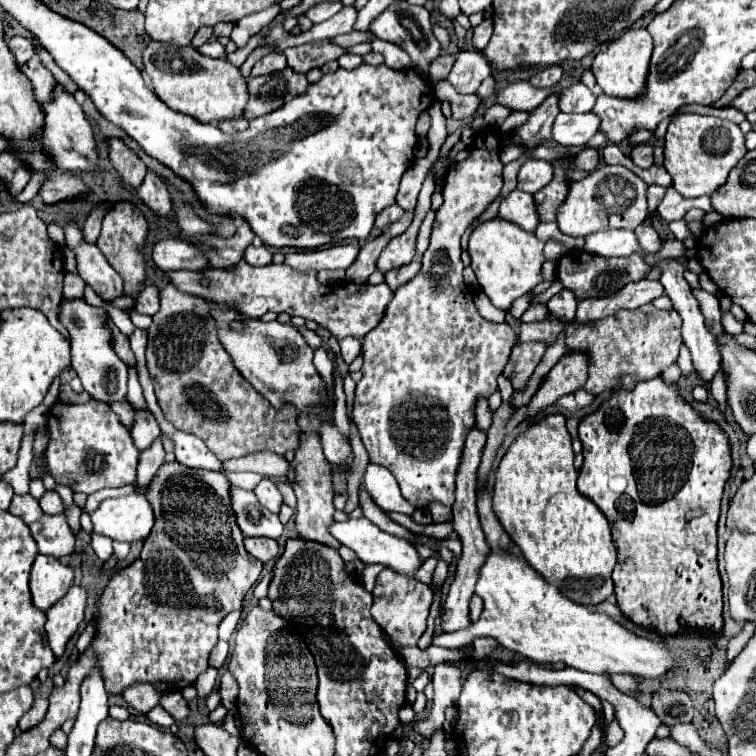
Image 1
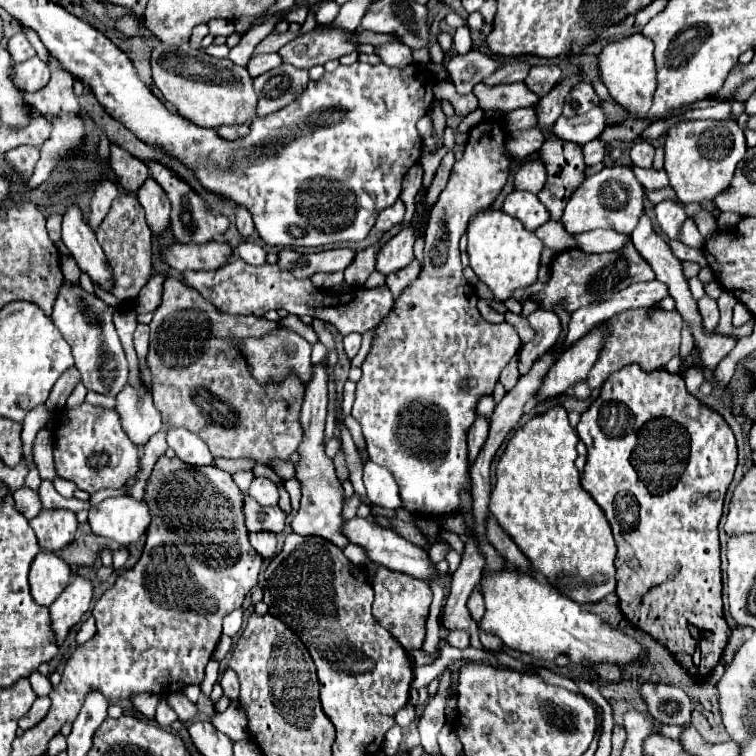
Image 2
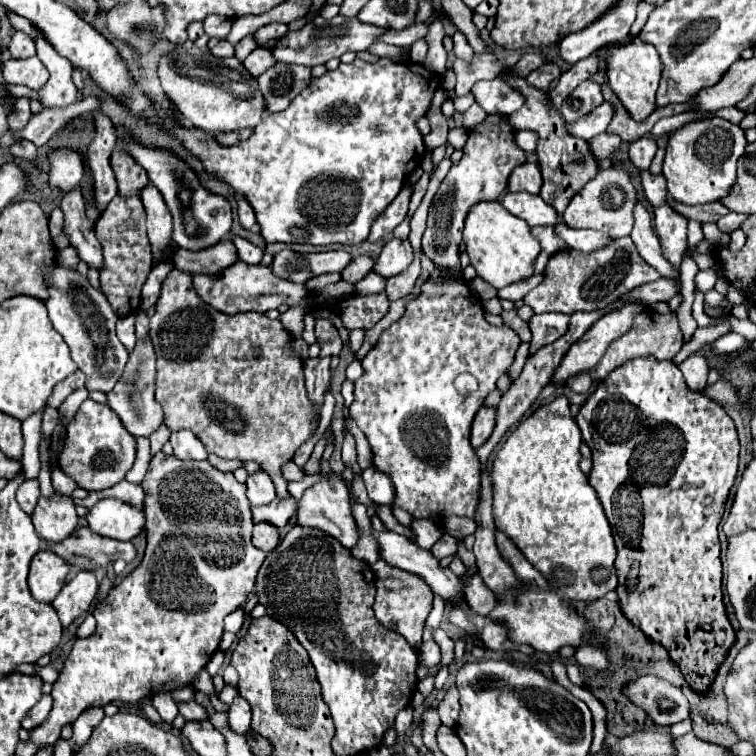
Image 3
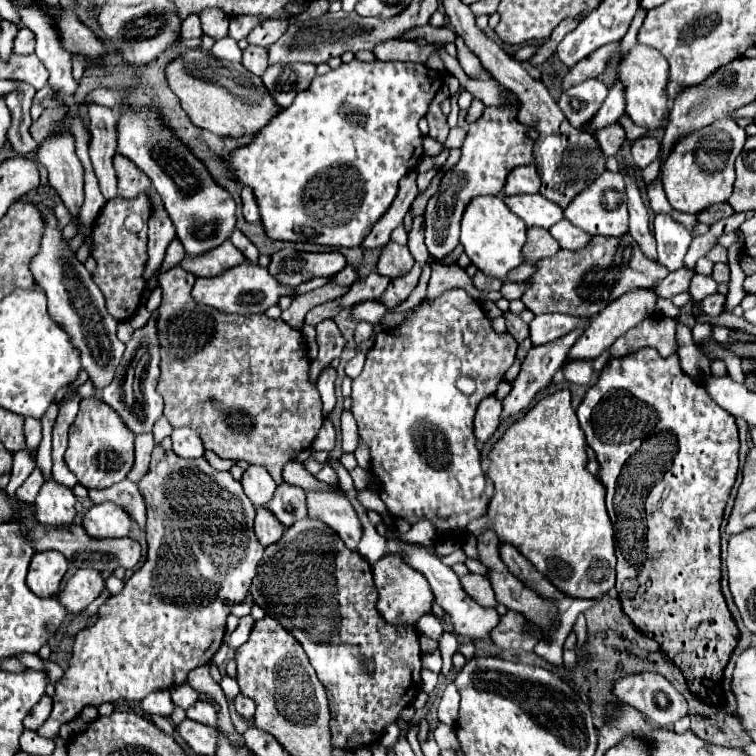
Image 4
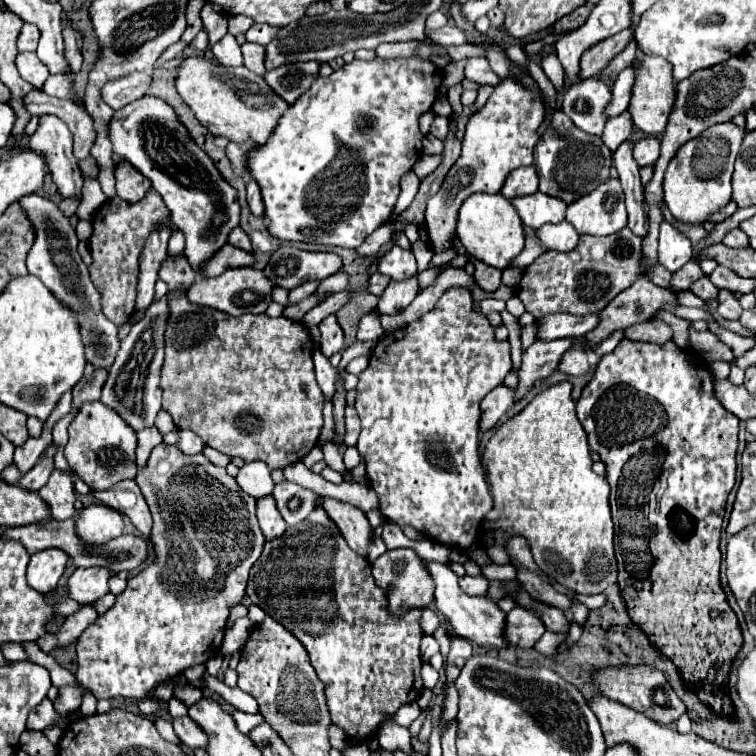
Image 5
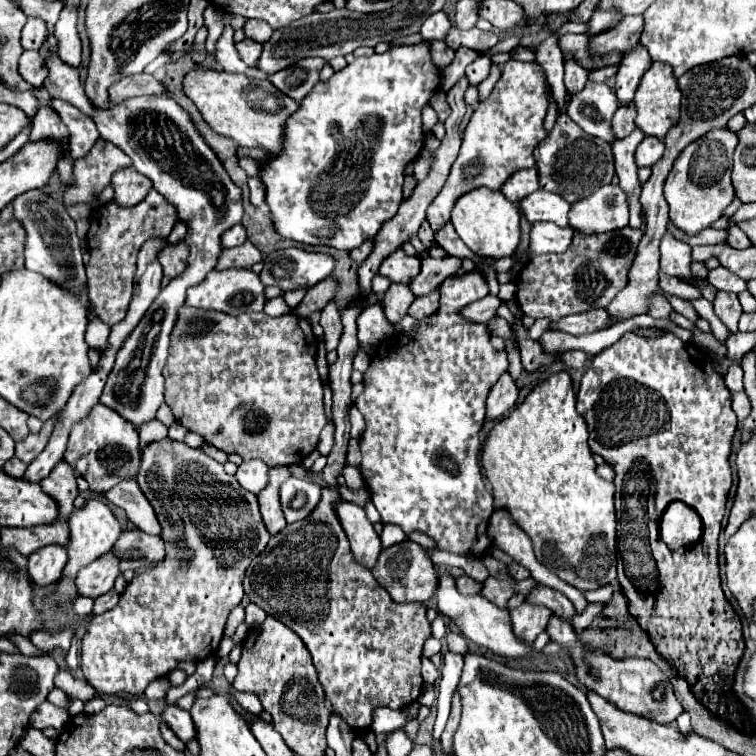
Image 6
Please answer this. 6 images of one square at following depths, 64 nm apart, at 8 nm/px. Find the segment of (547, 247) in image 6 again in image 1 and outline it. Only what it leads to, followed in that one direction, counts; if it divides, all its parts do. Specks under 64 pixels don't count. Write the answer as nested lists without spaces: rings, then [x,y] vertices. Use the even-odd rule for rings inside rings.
[[[604,230],[584,238],[584,250],[598,256],[630,256],[638,250],[638,240],[632,230]]]

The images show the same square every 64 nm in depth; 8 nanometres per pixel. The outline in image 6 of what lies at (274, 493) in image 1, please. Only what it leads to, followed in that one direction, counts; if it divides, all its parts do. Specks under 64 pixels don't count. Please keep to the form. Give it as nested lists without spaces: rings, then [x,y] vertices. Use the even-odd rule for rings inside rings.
[[[254,458],[254,460],[246,460],[238,466],[238,472],[236,472],[236,480],[240,482],[242,488],[250,490],[252,494],[258,494],[266,482],[268,482],[268,466]]]

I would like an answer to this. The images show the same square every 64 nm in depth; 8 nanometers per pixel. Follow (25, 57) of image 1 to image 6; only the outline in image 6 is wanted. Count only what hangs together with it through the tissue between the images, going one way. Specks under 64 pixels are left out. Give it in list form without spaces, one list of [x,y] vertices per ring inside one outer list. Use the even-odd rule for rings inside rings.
[[[28,18],[22,30],[22,46],[26,50],[38,50],[48,38],[48,28],[42,18]]]

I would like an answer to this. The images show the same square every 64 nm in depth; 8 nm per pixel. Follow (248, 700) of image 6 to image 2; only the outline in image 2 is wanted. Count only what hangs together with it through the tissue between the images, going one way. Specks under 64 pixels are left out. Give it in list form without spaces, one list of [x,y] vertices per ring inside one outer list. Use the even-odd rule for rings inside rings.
[[[232,700],[228,710],[224,712],[224,718],[212,718],[212,724],[228,734],[232,740],[246,740],[248,738],[248,716],[246,716],[246,710],[244,706],[238,702],[238,700]]]

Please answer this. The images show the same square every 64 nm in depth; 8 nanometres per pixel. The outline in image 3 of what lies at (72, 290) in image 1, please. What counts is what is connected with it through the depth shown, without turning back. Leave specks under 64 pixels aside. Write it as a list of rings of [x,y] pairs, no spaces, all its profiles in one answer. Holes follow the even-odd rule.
[[[70,245],[58,252],[57,260],[72,269],[76,269],[80,261],[76,249]]]

